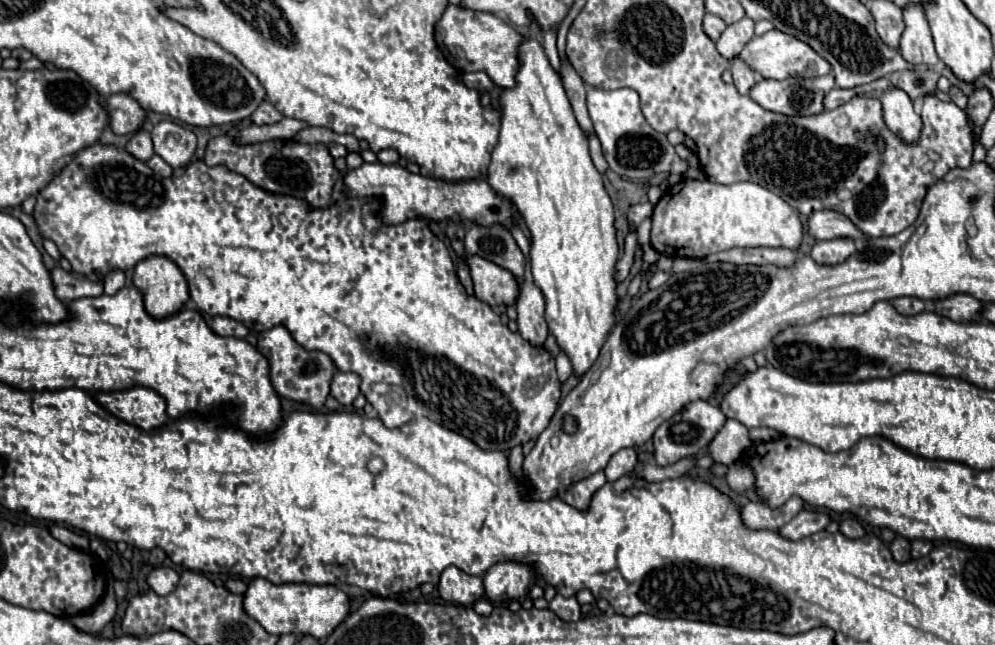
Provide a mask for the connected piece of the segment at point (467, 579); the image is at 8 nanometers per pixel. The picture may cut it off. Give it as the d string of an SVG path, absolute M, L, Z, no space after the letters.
M449 566L439 580L439 594L445 602L451 604L463 604L471 606L479 598L483 598L485 588L483 588L483 578L481 576L471 576L461 572L455 566Z

